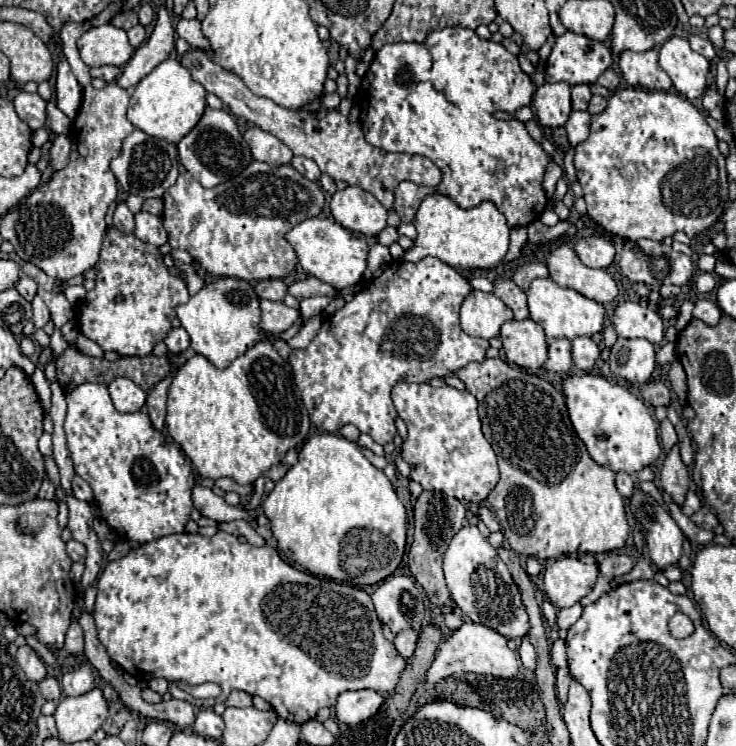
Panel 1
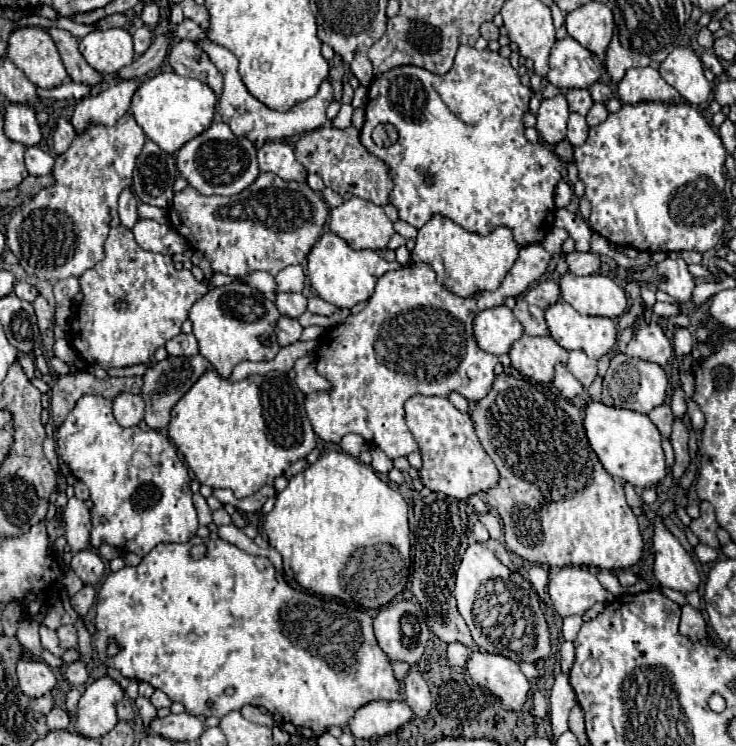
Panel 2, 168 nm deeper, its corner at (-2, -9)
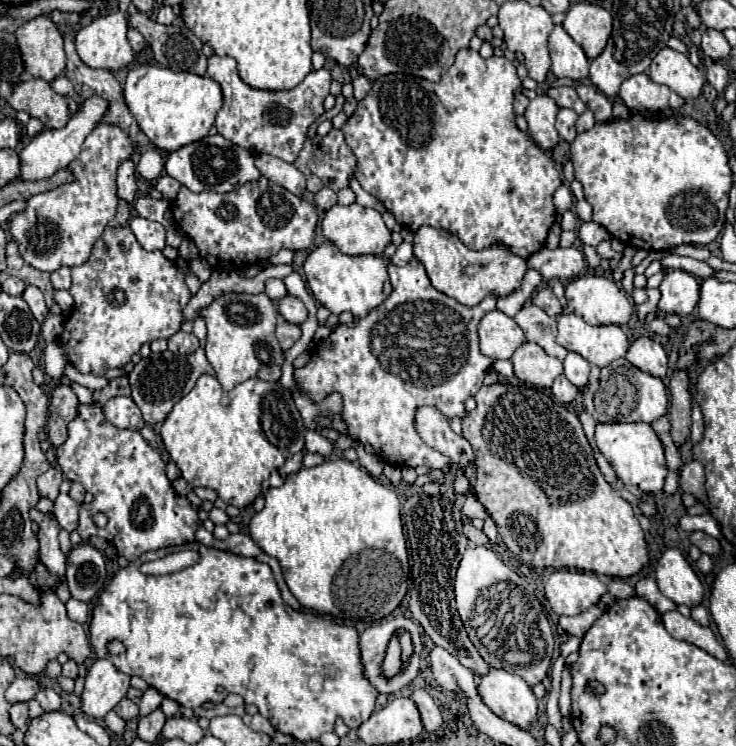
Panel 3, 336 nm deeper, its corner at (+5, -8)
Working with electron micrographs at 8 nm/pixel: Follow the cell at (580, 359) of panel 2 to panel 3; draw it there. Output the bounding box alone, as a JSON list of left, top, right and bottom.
[564,351,590,389]

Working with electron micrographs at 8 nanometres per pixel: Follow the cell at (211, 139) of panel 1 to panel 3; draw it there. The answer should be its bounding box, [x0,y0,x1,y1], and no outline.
[166,133,260,193]

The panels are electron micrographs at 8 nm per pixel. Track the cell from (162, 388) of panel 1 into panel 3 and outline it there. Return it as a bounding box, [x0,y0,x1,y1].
[128,349,214,427]

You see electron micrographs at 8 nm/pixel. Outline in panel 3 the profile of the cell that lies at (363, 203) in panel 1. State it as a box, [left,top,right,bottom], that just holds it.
[322,203,390,255]

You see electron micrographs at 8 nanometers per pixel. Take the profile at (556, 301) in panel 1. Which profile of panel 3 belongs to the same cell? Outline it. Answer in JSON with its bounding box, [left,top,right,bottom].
[556,313,628,365]

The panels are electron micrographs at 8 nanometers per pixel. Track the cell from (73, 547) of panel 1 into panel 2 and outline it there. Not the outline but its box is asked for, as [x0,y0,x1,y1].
[71,548,105,586]

